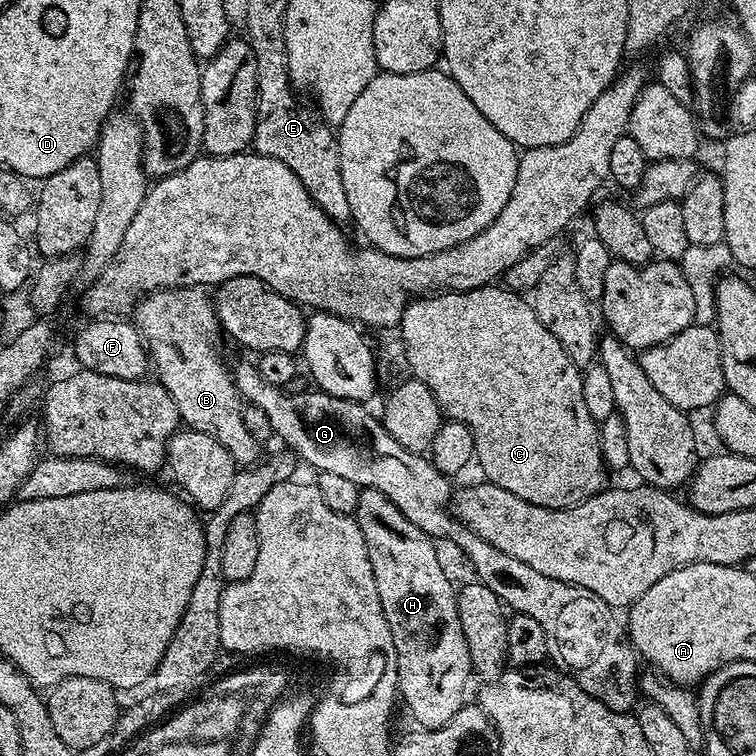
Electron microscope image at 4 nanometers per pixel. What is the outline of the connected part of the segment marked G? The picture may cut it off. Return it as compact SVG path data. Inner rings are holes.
M252 362L234 368L234 379L241 401L258 406L270 418L273 437L280 439L287 451L295 452L303 463L305 460L316 468L317 473L339 474L360 488L373 488L386 494L418 530L437 541L453 540L472 563L479 583L494 590L500 603L513 613L521 612L541 624L546 634L548 660L556 663L557 669L571 676L586 694L610 706L610 710L631 713L637 707L638 653L628 639L625 621L616 617L617 609L590 594L590 590L538 574L526 562L518 562L518 558L510 558L510 554L502 554L502 550L478 538L478 534L453 517L450 507L453 481L443 476L427 455L411 452L394 442L383 423L377 417L375 420L361 401L334 398L319 390L285 392L283 388L270 386Z

